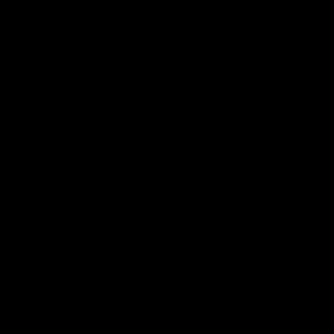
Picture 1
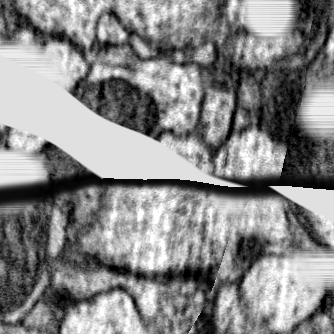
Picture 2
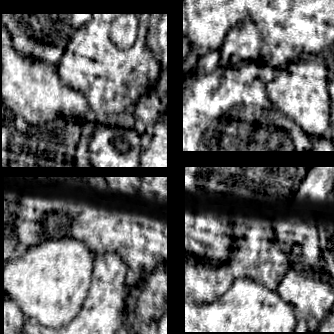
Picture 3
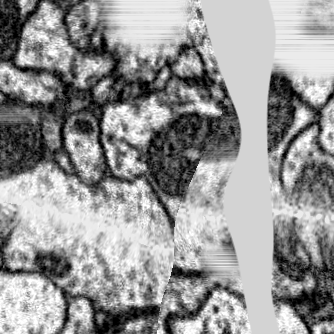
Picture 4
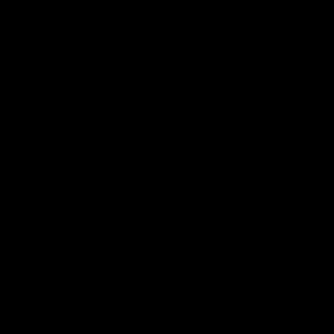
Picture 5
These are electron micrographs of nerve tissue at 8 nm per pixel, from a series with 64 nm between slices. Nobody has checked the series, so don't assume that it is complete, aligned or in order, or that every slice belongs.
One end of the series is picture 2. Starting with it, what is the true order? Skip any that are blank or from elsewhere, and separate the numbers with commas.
2, 4, 3

